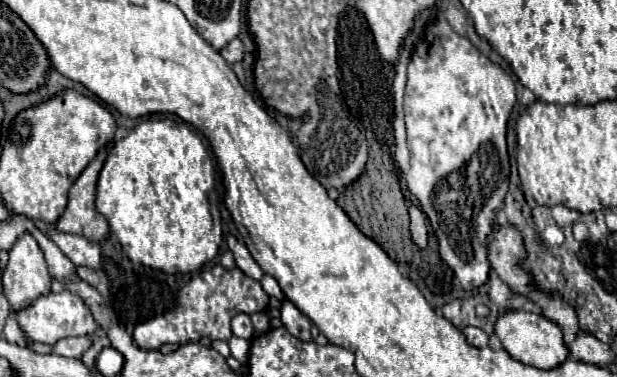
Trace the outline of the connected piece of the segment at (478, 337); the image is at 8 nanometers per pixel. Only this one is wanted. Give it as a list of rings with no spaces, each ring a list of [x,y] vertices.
[[[467,326],[467,328],[463,328],[463,334],[465,334],[467,342],[469,342],[471,346],[477,346],[477,348],[485,348],[487,342],[489,342],[489,336],[487,336],[481,328]]]

